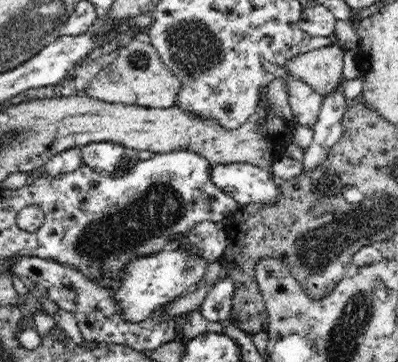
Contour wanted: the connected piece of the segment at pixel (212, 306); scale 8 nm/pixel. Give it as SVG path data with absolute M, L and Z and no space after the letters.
M224 276L213 284L199 311L207 320L229 322L229 314L233 310L234 296L233 281L228 276Z

